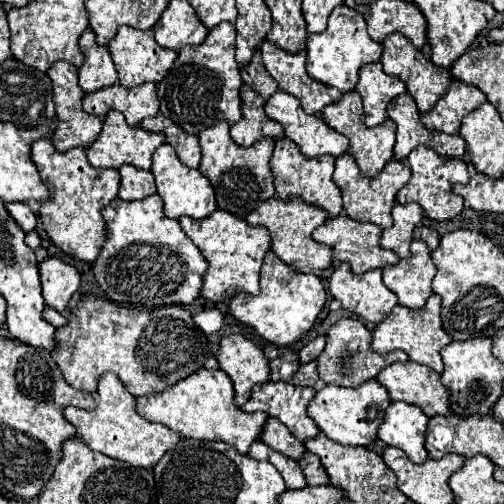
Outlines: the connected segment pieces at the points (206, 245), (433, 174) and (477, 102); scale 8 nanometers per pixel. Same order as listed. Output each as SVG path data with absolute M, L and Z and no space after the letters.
M214 211L212 215L204 219L192 219L192 217L180 217L180 225L184 233L194 241L194 245L204 253L208 261L208 271L204 275L204 287L202 287L202 297L208 301L220 303L226 297L232 297L240 291L258 295L260 285L260 267L262 259L270 249L270 239L268 239L268 229L262 225L250 227L244 219L228 213L228 211Z
M416 147L410 155L408 155L408 163L412 169L412 177L410 181L398 191L396 201L398 203L412 203L416 201L424 213L436 221L446 221L456 217L462 211L462 203L464 199L460 195L452 193L452 185L454 183L468 183L468 169L466 163L462 159L448 159L438 155L436 151L432 151L430 147Z
M454 81L438 103L422 113L422 123L434 131L458 133L464 115L486 103L486 93L464 81Z

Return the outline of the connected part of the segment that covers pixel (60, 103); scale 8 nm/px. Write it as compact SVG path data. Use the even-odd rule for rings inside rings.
M56 61L50 71L48 71L50 79L52 79L52 87L54 87L54 103L56 103L56 113L58 113L58 127L56 127L56 133L52 137L52 143L58 151L68 151L68 149L74 149L74 147L80 147L80 149L88 149L96 137L100 135L102 131L102 119L94 117L94 115L88 115L82 111L82 97L84 97L84 91L80 89L78 85L78 69L72 65L72 63L66 63L66 61Z

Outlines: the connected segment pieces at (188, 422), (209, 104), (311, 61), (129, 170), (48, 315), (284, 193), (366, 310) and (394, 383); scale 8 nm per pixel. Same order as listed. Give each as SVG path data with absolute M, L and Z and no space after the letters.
M202 369L196 375L190 375L188 379L176 383L176 387L162 391L160 395L138 397L136 411L152 423L162 423L178 431L182 437L224 441L228 445L234 445L244 455L250 451L250 445L260 439L260 433L268 421L268 415L264 411L246 413L234 403L234 385L220 369Z
M224 21L216 29L210 29L206 41L198 47L184 47L172 71L158 83L160 113L174 123L180 123L184 131L198 135L202 129L212 127L216 119L226 119L236 123L242 119L242 75L240 65L234 59L234 39L236 29L232 23Z
M338 5L330 19L328 19L328 27L322 33L310 33L308 35L308 43L306 43L306 71L312 79L336 87L342 93L354 91L356 83L358 83L358 71L362 65L366 63L376 63L382 57L382 43L374 41L368 31L366 31L366 21L364 17L346 7L346 5Z
M124 165L118 169L122 177L120 193L118 197L124 201L134 201L134 199L144 199L148 195L156 193L156 183L152 171L144 171L132 165Z
M49 307L44 310L44 319L52 323L56 328L59 328L67 323L67 319L55 309Z
M288 137L276 139L274 153L270 159L270 167L274 173L274 185L276 185L276 197L290 199L294 195L300 195L300 197L304 197L304 201L328 209L330 217L336 217L342 211L342 191L332 179L334 161L336 161L336 157L332 157L332 155L322 155L316 159L306 157L300 153L300 147L296 143L292 143Z
M340 263L330 277L328 289L344 309L368 323L382 323L398 303L398 297L382 283L382 269L356 275L348 263Z
M406 361L406 363L392 363L386 369L382 369L376 377L390 393L392 401L404 401L410 405L420 407L422 411L426 411L428 417L434 415L452 415L452 407L450 407L450 391L442 385L440 375L420 363L414 361Z

